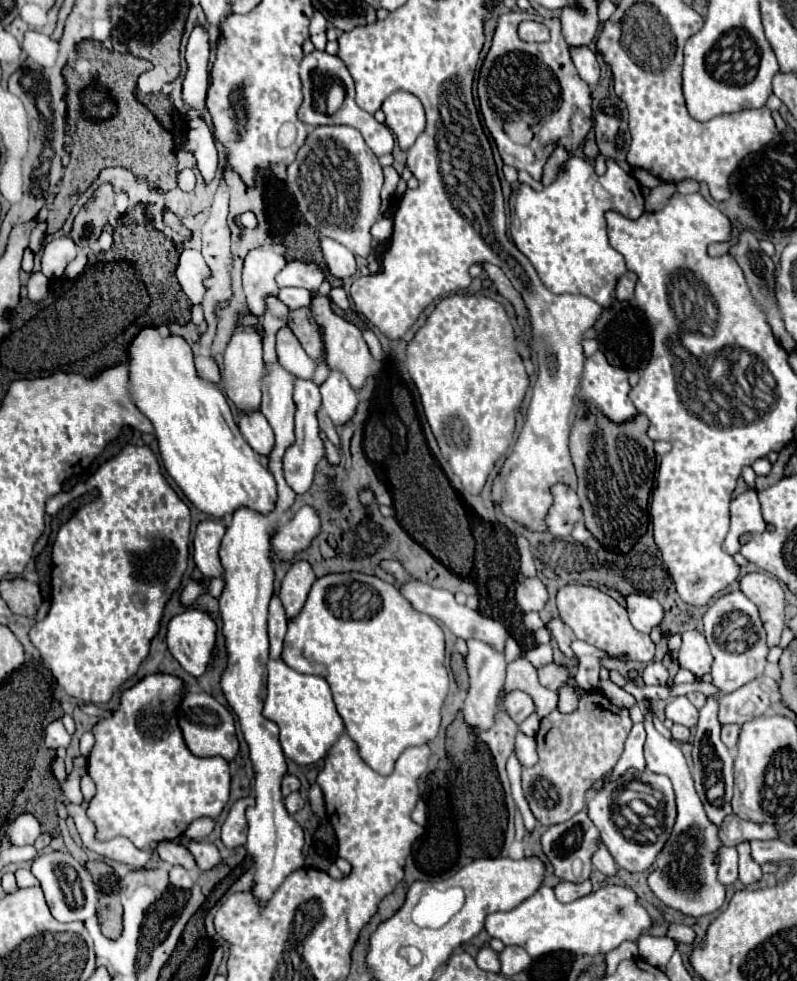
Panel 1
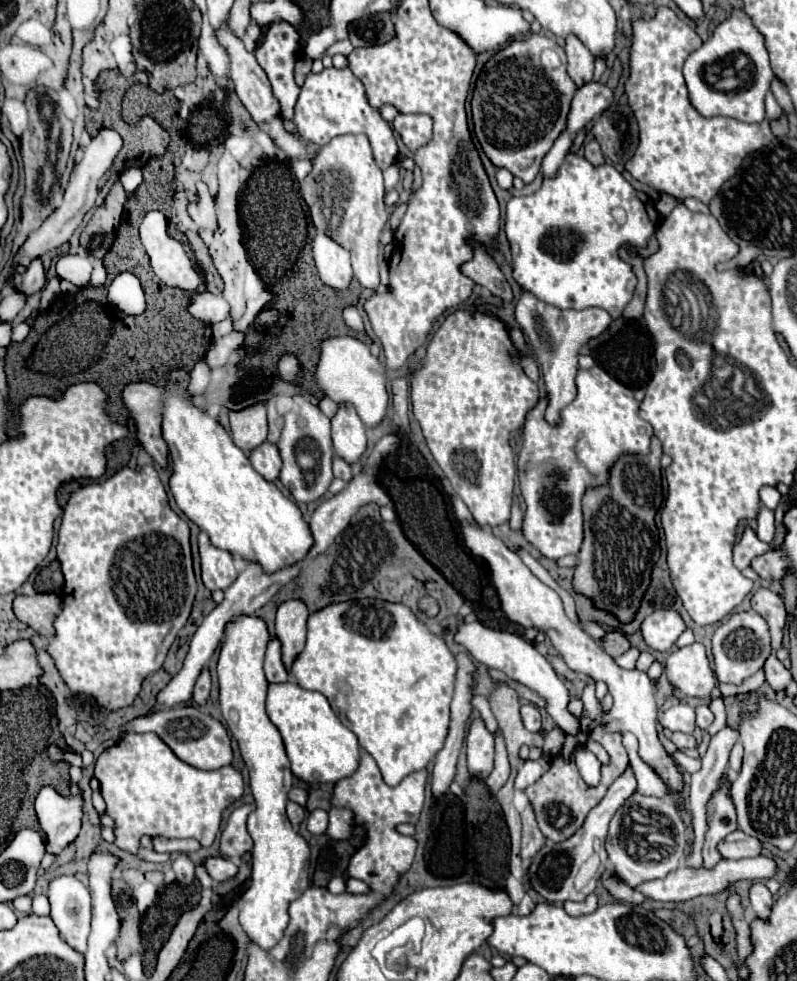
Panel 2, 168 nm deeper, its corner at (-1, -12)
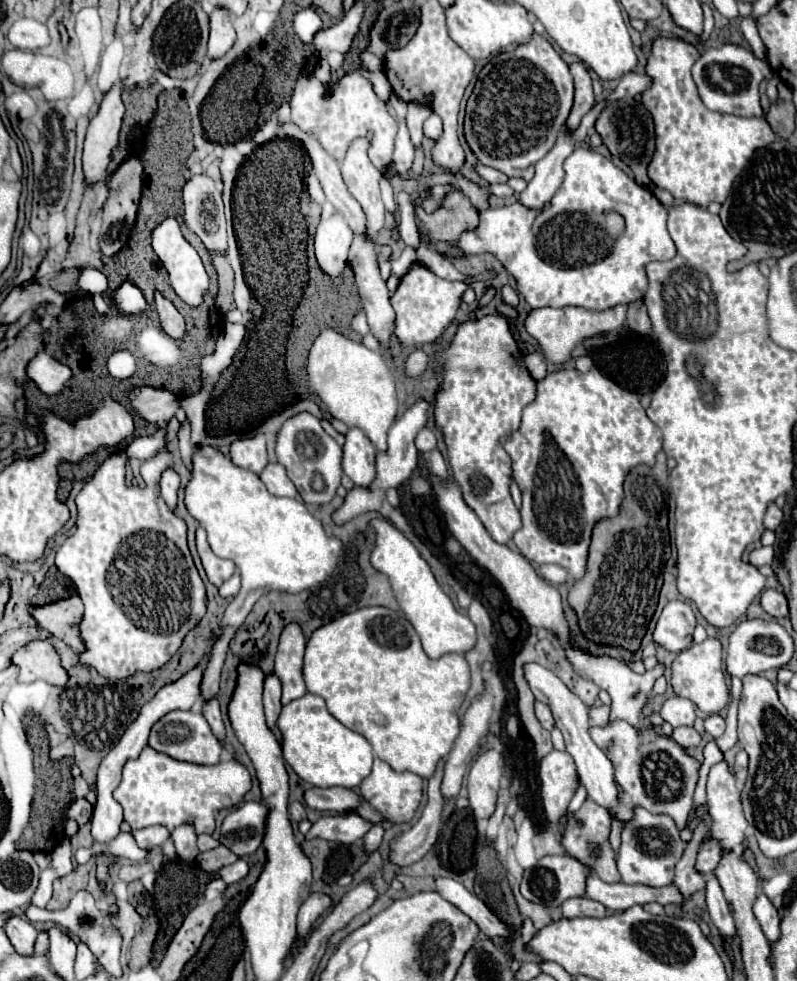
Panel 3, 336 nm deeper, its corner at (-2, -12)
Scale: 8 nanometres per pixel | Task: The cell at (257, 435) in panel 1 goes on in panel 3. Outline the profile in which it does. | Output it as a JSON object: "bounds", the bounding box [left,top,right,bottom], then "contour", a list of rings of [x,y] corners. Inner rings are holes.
{"bounds":[259,463,297,497],"contour":[[[269,463],[261,471],[259,477],[273,495],[277,495],[277,497],[297,497],[297,489],[291,483],[291,479],[287,477],[287,471],[281,463]]]}

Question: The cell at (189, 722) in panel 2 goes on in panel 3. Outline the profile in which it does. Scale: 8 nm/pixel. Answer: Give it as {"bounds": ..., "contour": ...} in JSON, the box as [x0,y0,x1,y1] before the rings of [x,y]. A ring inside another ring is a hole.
{"bounds":[149,711,223,765],"contour":[[[171,711],[163,719],[159,719],[151,729],[149,745],[177,761],[187,761],[197,765],[217,765],[223,751],[223,745],[213,735],[207,719],[203,719],[201,713],[193,713],[193,711]]]}

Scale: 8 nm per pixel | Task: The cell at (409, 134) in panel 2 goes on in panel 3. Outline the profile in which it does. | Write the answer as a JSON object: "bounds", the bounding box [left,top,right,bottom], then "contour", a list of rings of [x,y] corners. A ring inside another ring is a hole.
{"bounds":[423,115,441,139],"contour":[[[431,115],[425,123],[423,123],[423,133],[425,133],[425,137],[429,137],[429,139],[439,139],[439,135],[441,135],[441,119],[439,119],[439,115]]]}

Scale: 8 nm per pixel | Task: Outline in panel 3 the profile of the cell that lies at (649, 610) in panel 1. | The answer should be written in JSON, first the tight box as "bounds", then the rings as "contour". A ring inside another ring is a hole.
{"bounds":[653,601,697,653],"contour":[[[671,601],[661,611],[653,641],[667,651],[679,653],[691,645],[695,625],[697,621],[691,607],[685,601]]]}

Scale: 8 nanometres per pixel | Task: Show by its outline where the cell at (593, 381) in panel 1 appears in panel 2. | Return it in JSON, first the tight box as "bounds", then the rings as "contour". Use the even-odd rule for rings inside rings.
{"bounds":[518,365,654,559],"contour":[[[598,365],[578,371],[576,389],[576,399],[562,409],[560,423],[548,423],[544,419],[548,399],[542,397],[526,413],[522,427],[518,479],[526,501],[526,515],[520,533],[548,559],[576,555],[580,551],[582,495],[592,485],[606,485],[612,465],[622,455],[648,455],[654,435],[650,423],[638,417],[640,403],[634,399],[634,393]]]}

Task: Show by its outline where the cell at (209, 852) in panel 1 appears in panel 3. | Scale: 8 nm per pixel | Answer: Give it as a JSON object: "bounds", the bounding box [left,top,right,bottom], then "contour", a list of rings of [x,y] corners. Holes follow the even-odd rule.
{"bounds":[219,859,247,885],"contour":[[[239,859],[239,861],[235,861],[235,863],[231,863],[231,865],[225,865],[225,867],[219,869],[219,877],[221,877],[227,885],[241,881],[245,875],[247,875],[247,861],[243,861],[243,859]]]}

